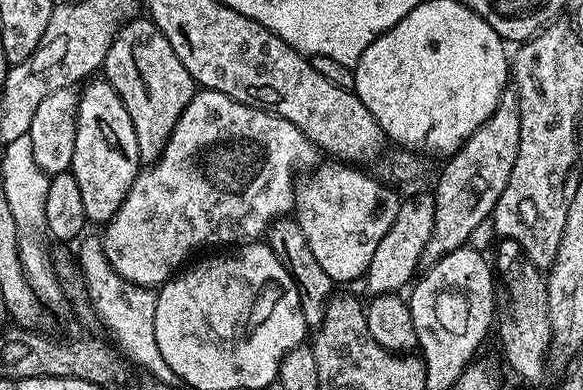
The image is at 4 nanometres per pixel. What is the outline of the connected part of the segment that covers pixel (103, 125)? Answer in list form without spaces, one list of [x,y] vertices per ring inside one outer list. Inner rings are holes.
[[[92,79],[88,85],[78,93],[76,102],[76,138],[74,139],[74,159],[72,160],[71,173],[78,179],[78,187],[82,190],[82,207],[86,207],[89,222],[106,223],[122,205],[122,199],[130,191],[137,173],[142,168],[138,139],[134,135],[134,123],[130,123],[130,115],[126,115],[126,107],[114,91],[114,87],[107,79]]]

